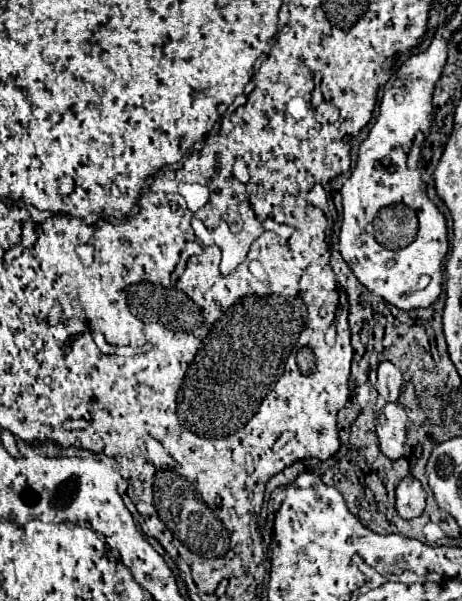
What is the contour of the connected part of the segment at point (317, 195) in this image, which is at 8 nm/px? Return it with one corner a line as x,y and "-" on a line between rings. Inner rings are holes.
319,182
313,184
313,188
307,194
307,200
317,208
327,208
327,192
323,190
323,186

